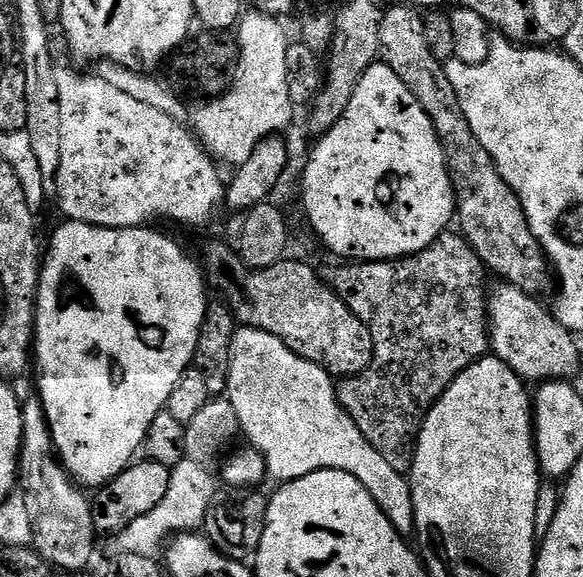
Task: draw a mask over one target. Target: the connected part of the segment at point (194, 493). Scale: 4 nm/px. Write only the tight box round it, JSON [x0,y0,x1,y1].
[118,458,217,560]

